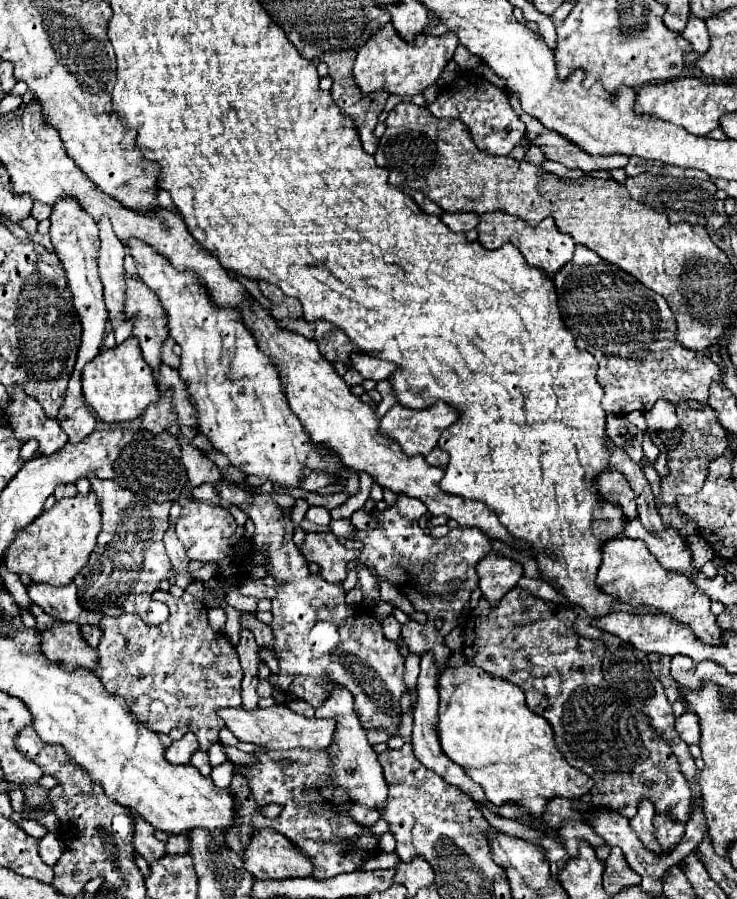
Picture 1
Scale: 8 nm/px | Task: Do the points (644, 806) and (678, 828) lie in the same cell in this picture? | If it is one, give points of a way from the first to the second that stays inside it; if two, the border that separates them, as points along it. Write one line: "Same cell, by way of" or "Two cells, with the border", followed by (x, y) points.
Two cells, with the border (656, 812), (655, 816), (653, 817), (653, 825), (655, 830), (655, 837), (659, 840), (662, 850)

